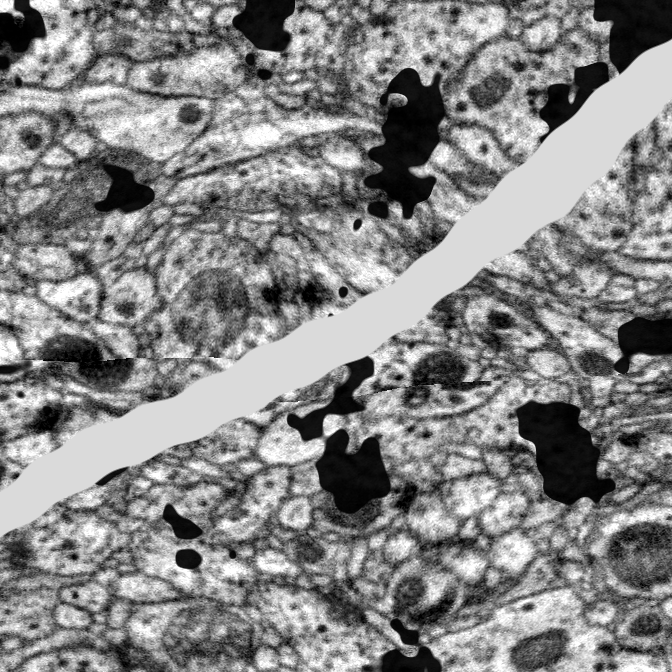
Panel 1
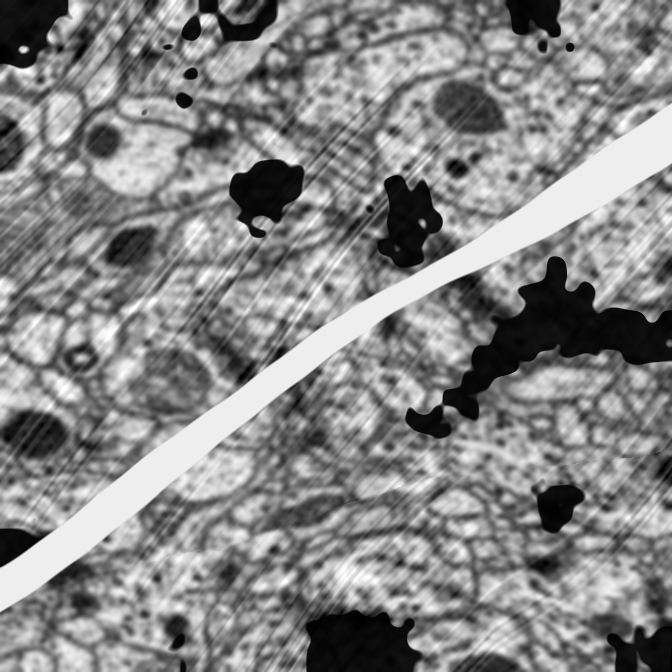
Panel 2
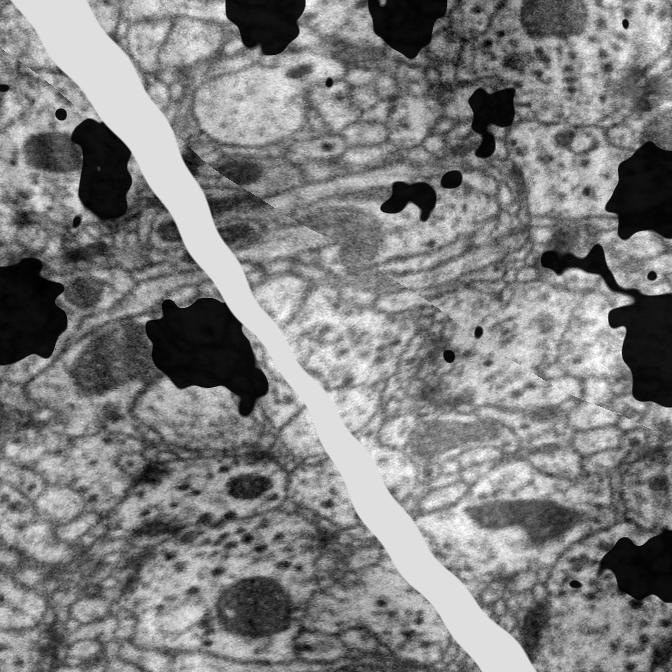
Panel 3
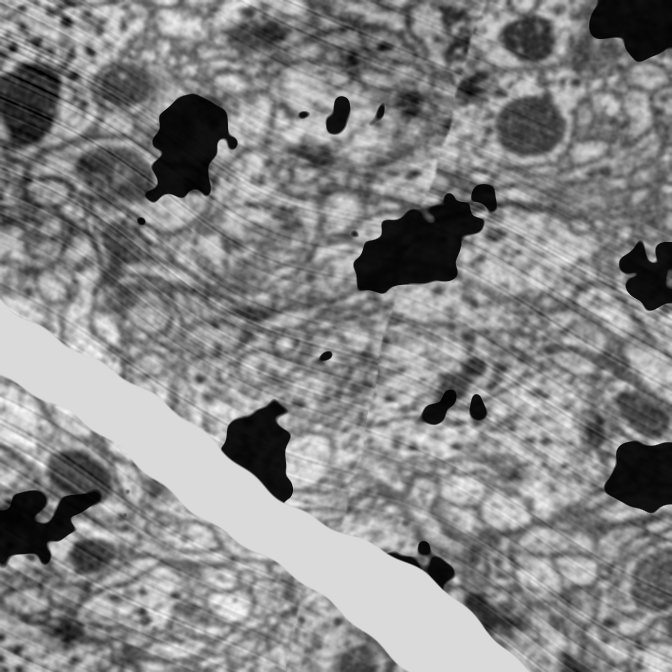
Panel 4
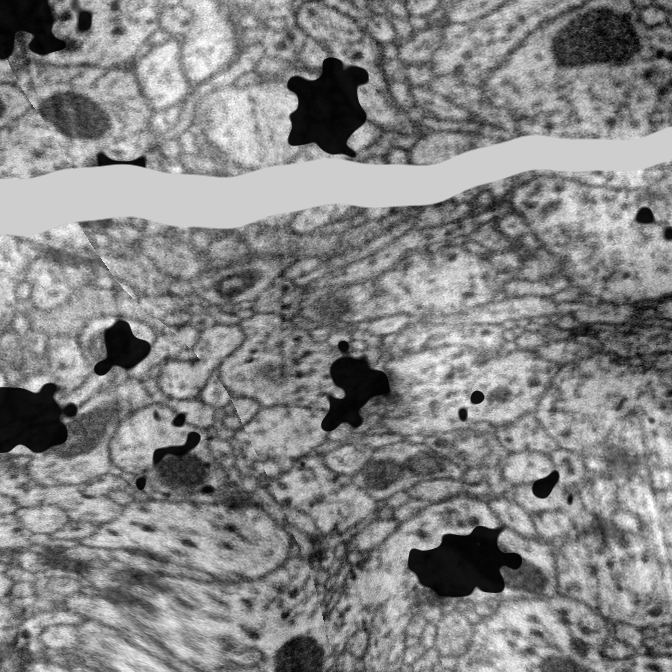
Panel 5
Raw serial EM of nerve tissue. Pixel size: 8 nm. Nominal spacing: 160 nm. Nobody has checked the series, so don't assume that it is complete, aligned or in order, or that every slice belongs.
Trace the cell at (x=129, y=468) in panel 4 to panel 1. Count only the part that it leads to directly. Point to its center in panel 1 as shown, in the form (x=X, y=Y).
(x=122, y=342)

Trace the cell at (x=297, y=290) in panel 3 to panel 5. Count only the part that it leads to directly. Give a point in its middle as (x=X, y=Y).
(x=216, y=344)

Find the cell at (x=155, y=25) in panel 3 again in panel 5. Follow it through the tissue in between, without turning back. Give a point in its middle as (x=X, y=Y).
(x=162, y=83)

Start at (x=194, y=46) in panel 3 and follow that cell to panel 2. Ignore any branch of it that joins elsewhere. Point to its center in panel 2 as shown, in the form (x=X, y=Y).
(x=100, y=89)

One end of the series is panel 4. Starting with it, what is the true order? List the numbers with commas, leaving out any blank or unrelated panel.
4, 1, 2, 5, 3

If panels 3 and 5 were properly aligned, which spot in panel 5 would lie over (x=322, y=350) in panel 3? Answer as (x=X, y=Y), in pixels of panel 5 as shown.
(x=269, y=373)

